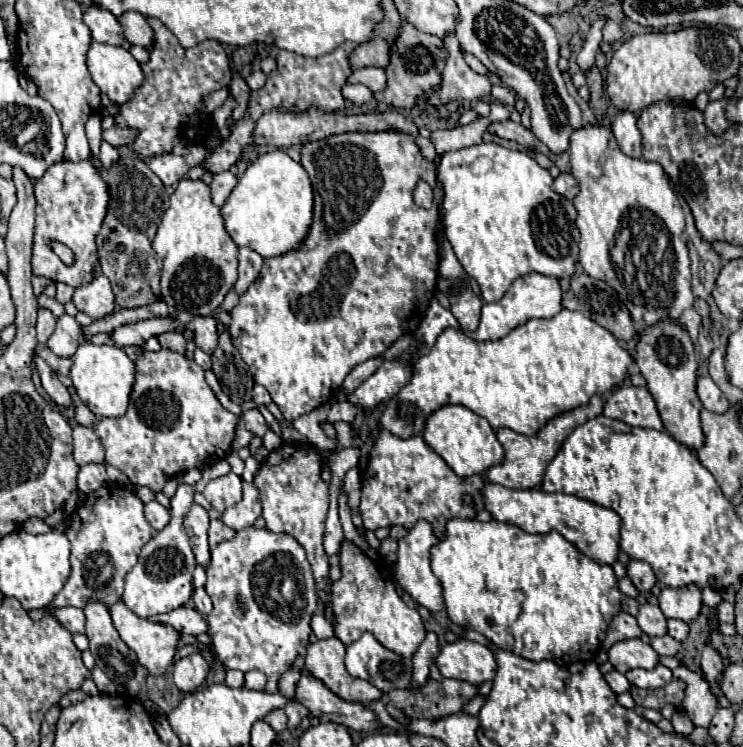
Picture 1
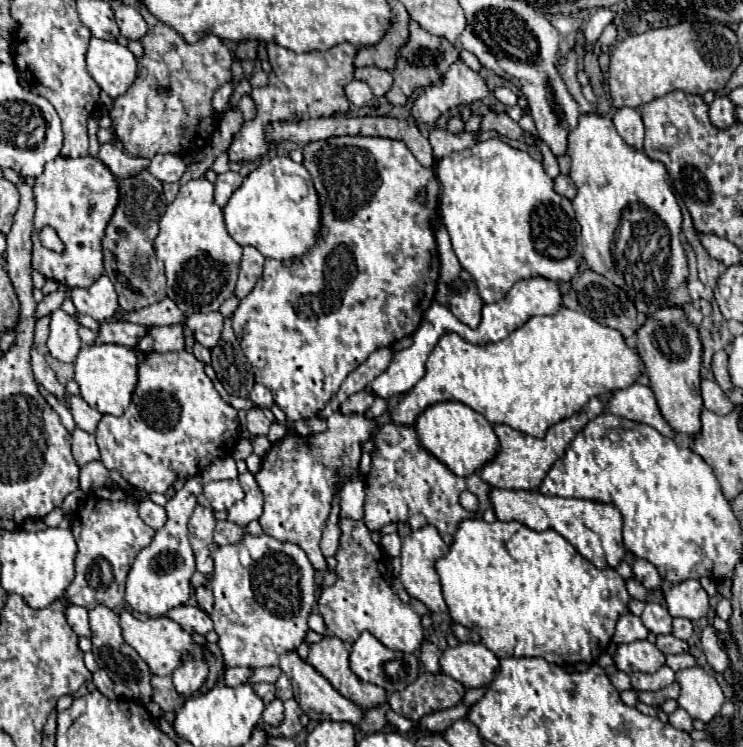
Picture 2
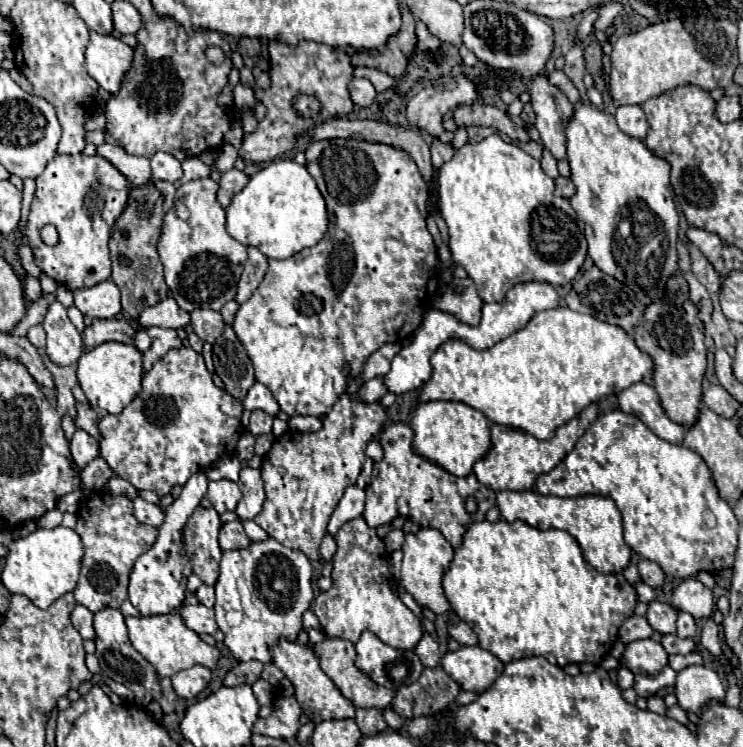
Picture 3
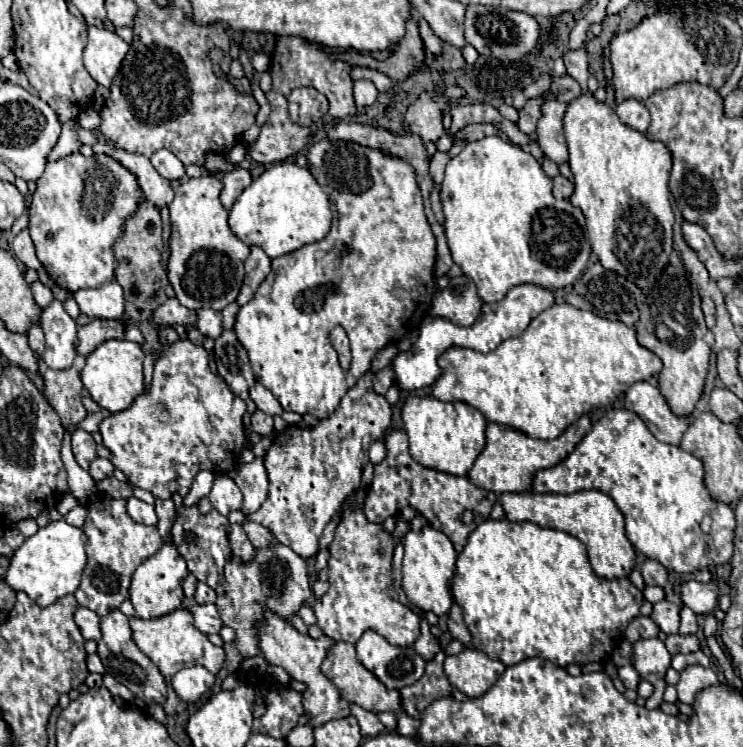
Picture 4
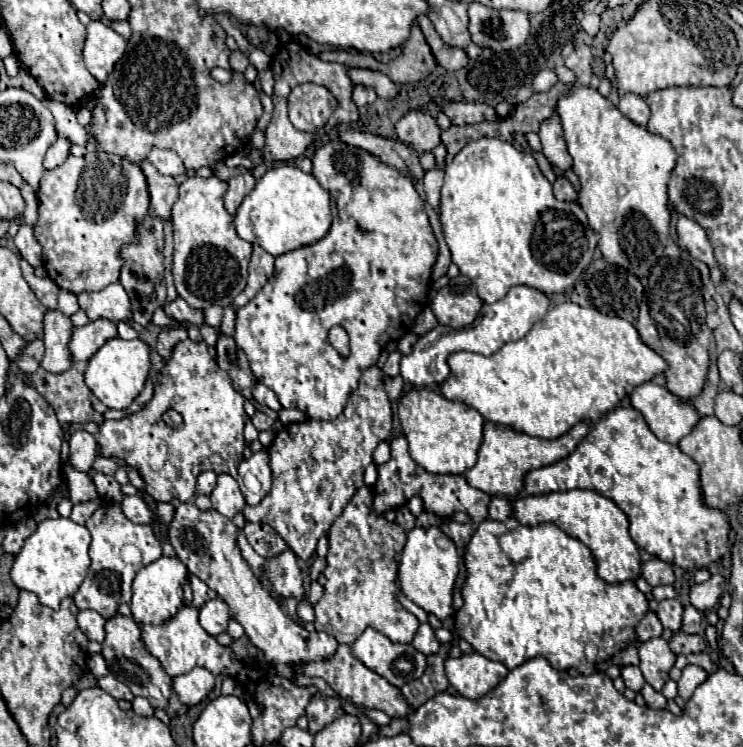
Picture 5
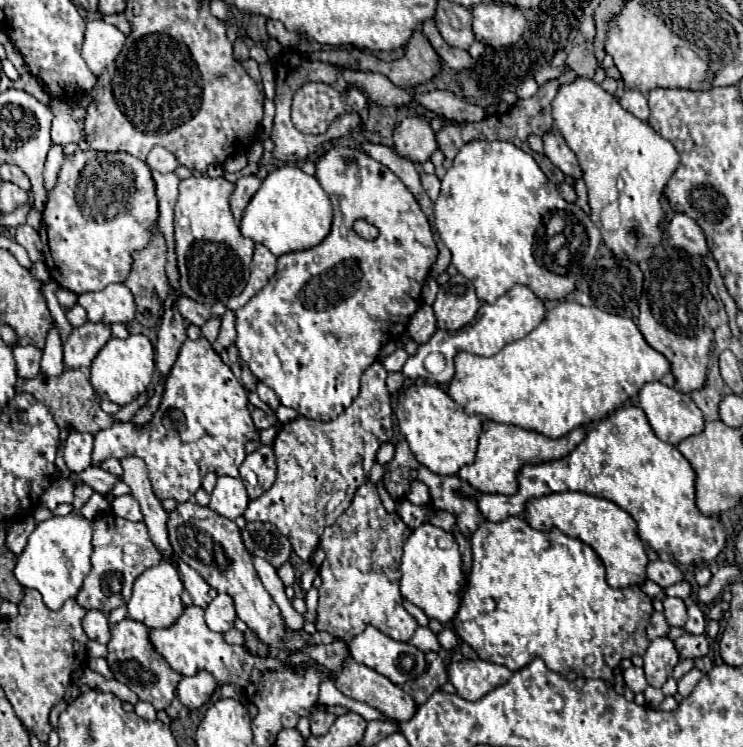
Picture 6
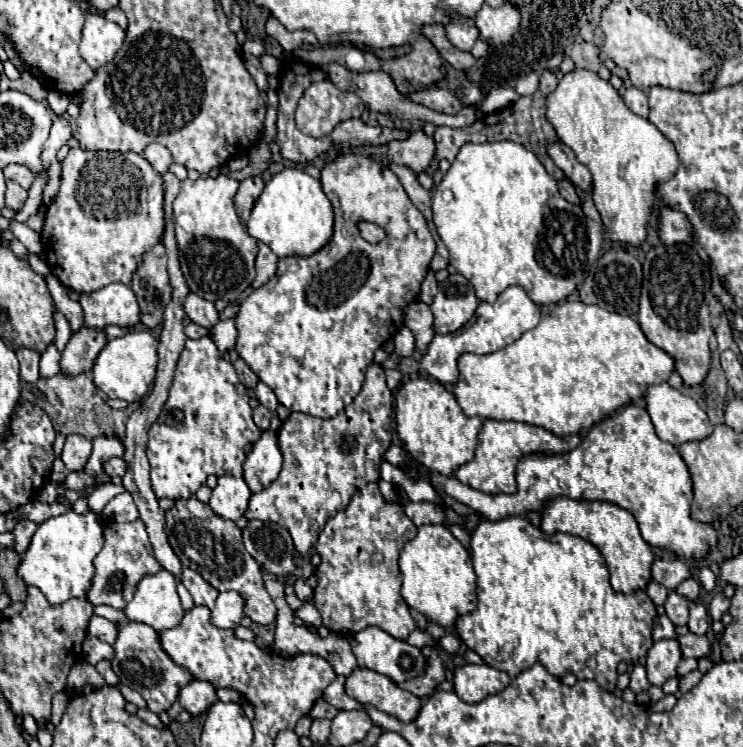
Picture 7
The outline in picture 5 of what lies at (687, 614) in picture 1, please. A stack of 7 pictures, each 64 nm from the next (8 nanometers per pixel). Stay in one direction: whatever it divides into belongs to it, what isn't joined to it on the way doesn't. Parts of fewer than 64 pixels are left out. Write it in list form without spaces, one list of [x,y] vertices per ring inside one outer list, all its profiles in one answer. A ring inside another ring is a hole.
[[[714,574],[704,584],[694,584],[690,588],[692,606],[696,606],[700,612],[706,612],[706,610],[714,608],[718,604],[718,600],[720,600],[722,588],[724,588],[724,576],[722,574]]]

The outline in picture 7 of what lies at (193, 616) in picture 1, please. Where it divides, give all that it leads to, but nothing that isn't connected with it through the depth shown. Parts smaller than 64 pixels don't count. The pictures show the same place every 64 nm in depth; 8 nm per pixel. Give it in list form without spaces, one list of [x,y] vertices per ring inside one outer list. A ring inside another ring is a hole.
[[[222,592],[212,610],[212,622],[218,628],[236,628],[244,618],[244,600],[238,592]]]

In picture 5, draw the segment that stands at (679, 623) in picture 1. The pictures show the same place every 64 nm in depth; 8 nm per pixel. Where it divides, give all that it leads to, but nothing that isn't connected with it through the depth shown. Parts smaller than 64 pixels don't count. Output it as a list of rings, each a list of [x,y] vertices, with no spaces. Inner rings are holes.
[[[686,606],[684,608],[684,620],[682,620],[682,632],[686,634],[702,634],[702,612]]]

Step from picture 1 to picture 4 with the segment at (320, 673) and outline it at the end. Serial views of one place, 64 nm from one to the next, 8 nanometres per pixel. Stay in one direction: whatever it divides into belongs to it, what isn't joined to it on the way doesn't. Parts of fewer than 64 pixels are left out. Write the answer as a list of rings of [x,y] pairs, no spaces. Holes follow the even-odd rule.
[[[336,642],[336,646],[330,650],[328,658],[322,662],[320,672],[324,672],[324,676],[328,676],[328,680],[338,688],[340,696],[352,704],[362,706],[364,710],[370,712],[394,712],[400,714],[400,692],[398,690],[388,690],[380,680],[376,680],[376,676],[372,672],[368,672],[356,658],[356,650],[352,644],[348,642]]]

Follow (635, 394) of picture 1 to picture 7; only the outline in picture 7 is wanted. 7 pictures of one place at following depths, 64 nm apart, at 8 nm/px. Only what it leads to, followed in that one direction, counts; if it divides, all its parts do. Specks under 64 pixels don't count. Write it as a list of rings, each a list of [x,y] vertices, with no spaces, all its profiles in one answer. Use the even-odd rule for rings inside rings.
[[[666,382],[658,386],[650,386],[646,390],[646,410],[656,426],[658,438],[664,442],[670,442],[672,446],[680,446],[684,442],[694,442],[694,440],[704,440],[712,432],[712,424],[708,422],[706,412],[688,394],[674,390]]]

